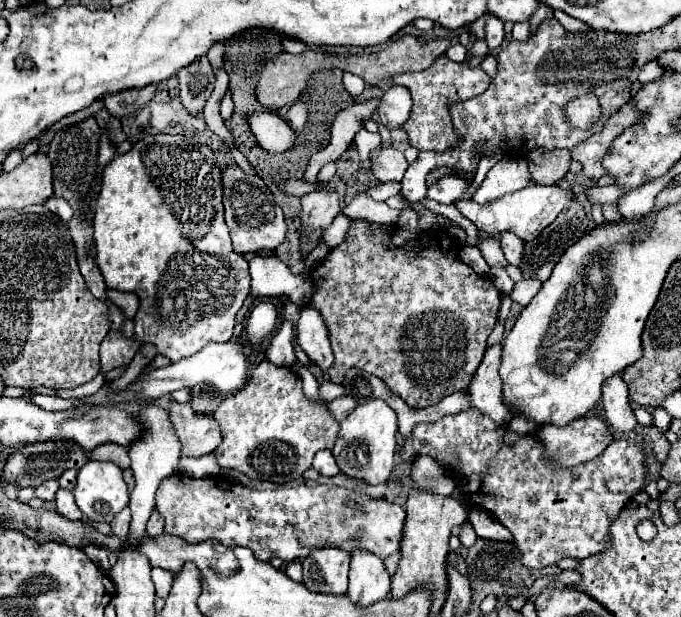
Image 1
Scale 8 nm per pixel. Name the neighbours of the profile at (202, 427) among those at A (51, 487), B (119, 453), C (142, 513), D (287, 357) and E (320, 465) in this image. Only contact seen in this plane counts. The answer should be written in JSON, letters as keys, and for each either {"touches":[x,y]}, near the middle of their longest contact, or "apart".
{"A":"apart","B":"apart","C":{"touches":[174,432]},"D":"apart","E":"apart"}

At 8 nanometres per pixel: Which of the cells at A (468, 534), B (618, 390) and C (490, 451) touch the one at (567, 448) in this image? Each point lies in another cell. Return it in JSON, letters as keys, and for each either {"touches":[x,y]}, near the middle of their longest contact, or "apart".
{"A":"apart","B":{"touches":[610,426]},"C":{"touches":[571,465]}}

